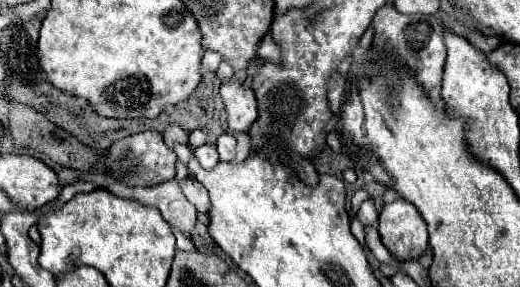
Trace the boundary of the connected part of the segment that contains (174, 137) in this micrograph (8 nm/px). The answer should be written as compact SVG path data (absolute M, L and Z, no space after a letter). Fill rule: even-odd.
M168 128L164 132L164 140L170 148L174 148L176 144L184 144L188 140L188 132L186 130L180 130L180 128Z

